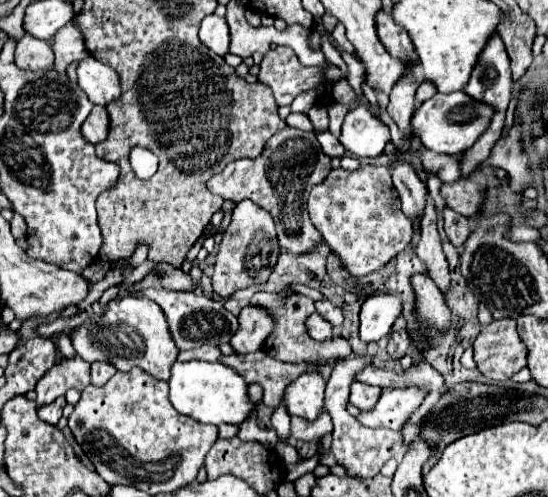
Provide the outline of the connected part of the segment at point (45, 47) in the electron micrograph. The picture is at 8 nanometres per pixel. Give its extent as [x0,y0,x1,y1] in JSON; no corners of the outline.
[16,34,54,70]

